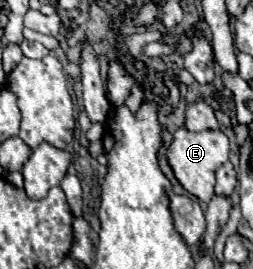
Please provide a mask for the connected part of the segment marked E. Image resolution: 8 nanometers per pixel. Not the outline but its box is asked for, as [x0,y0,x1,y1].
[168,127,230,201]

